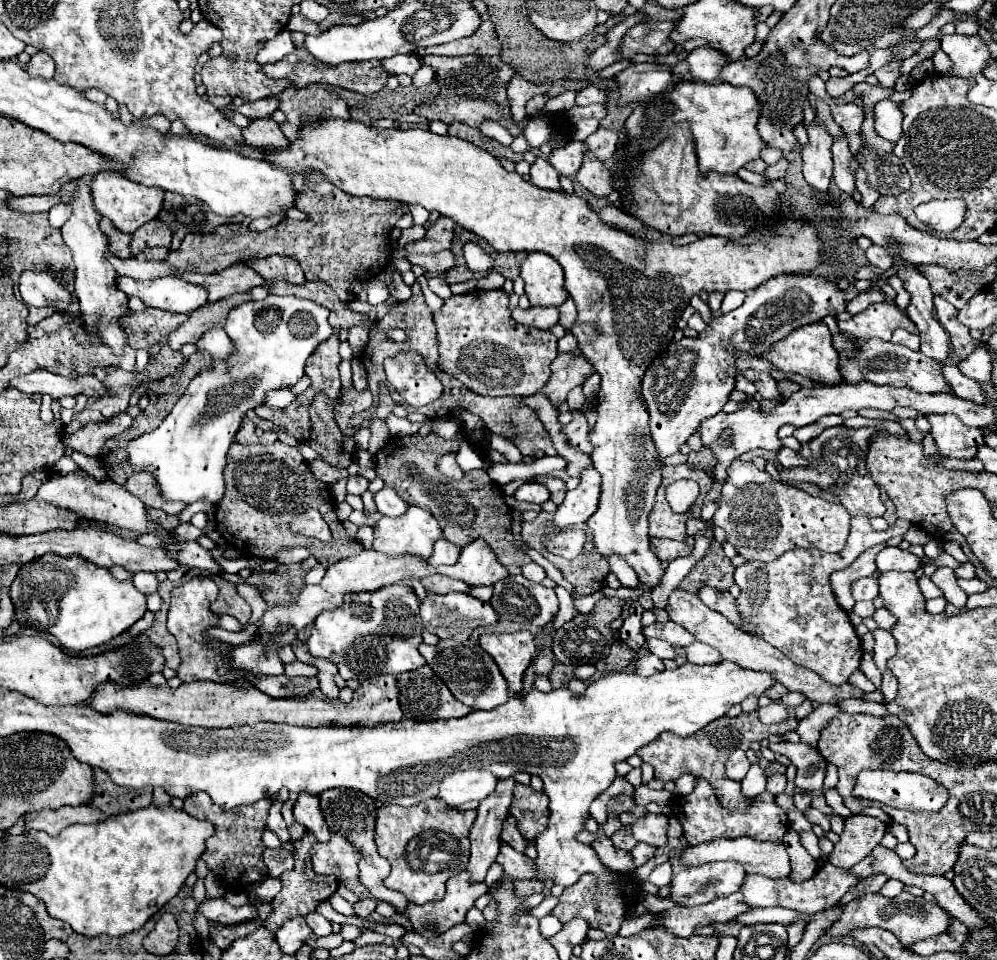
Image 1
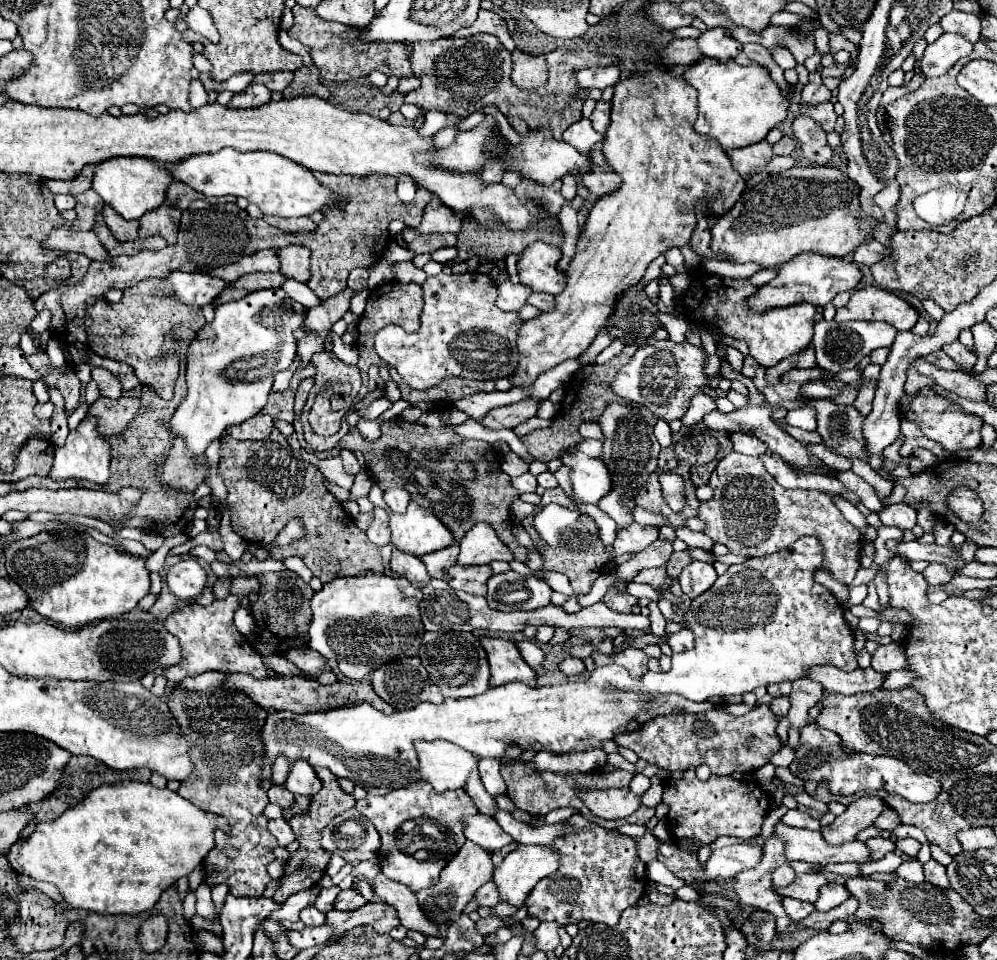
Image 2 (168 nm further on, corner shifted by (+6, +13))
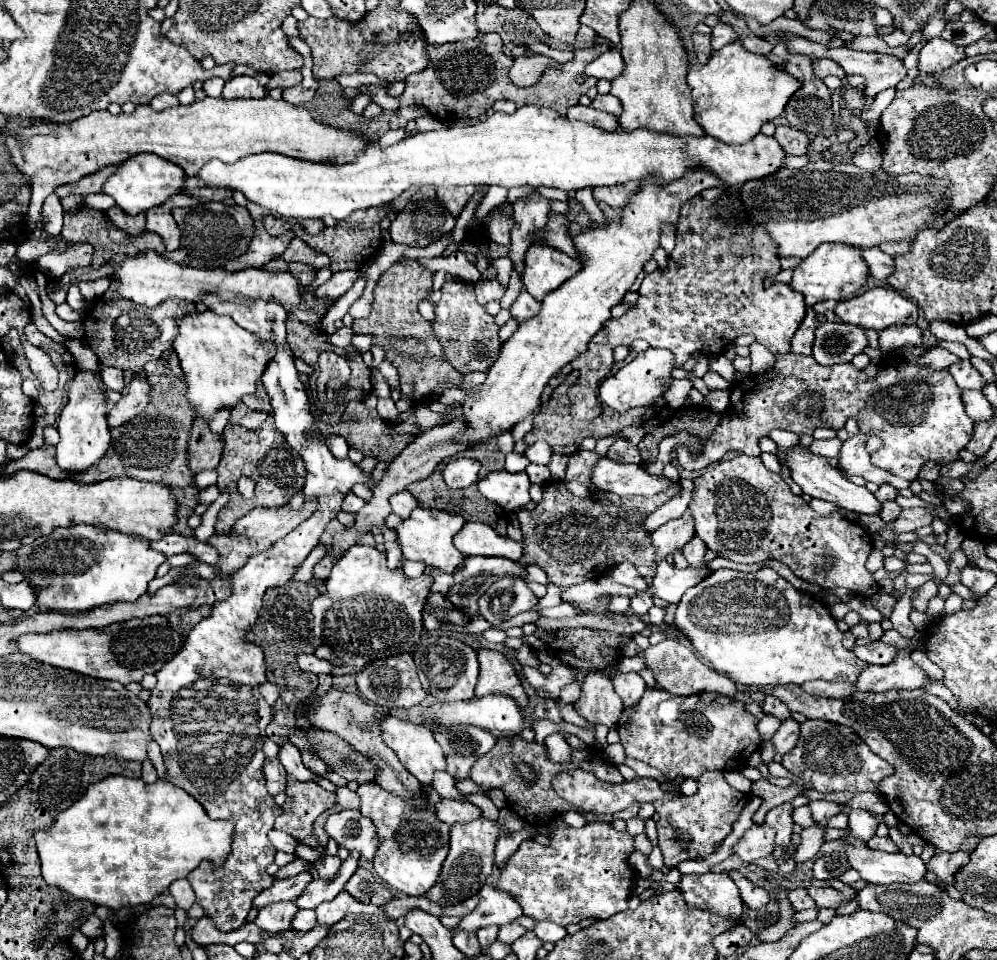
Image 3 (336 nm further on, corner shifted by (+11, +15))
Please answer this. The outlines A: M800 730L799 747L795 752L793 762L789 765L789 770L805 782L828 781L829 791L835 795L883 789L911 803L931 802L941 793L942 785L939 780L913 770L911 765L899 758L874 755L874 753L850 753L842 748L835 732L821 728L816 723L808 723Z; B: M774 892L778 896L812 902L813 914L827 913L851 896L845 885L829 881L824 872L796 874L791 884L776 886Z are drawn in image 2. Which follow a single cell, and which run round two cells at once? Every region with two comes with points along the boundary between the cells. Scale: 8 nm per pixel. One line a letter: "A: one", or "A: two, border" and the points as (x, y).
A: one
B: two, border (830, 881), (818, 890), (814, 903)

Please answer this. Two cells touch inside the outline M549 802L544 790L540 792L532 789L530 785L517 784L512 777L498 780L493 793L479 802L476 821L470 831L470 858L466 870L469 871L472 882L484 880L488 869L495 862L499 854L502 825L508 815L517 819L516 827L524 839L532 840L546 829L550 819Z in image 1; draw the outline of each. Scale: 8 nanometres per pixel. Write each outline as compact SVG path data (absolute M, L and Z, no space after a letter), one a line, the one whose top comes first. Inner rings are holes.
M512 777L507 779L498 780L497 786L488 798L479 802L479 808L476 809L477 817L473 828L471 828L470 840L470 858L468 867L472 882L481 882L485 879L488 869L491 868L500 848L500 833L502 830L503 822L506 822L509 815L509 805L513 802L513 791L517 783Z
M517 784L508 811L517 819L516 827L524 839L532 840L545 831L550 819L549 802L544 790L540 792L530 785Z

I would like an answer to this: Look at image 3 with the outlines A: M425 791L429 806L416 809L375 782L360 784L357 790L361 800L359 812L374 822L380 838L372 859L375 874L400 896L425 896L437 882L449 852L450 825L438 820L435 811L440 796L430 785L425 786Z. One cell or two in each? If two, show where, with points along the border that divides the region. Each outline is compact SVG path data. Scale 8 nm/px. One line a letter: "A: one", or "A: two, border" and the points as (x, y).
A: one

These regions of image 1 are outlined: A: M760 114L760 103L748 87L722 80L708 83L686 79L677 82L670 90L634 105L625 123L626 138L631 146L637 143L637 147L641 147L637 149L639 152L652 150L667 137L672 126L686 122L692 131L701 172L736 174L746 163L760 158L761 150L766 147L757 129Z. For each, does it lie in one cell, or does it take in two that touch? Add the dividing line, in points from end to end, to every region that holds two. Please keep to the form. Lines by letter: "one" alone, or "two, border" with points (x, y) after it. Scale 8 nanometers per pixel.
A: one

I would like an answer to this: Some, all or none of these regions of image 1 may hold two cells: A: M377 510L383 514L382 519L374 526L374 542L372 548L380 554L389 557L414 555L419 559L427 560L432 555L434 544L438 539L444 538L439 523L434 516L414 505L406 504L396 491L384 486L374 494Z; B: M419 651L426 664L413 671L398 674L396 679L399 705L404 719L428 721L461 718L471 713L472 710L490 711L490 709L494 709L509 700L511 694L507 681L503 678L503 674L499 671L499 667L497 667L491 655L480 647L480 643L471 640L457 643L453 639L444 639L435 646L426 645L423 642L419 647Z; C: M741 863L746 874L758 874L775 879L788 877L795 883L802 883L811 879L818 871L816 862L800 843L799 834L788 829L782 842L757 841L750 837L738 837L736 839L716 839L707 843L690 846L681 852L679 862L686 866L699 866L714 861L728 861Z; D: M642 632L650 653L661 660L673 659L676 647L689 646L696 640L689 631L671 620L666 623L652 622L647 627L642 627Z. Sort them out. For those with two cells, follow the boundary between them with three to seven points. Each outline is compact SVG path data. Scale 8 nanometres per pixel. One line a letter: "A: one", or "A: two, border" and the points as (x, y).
A: two, border (410, 506), (403, 514), (383, 516)
B: two, border (425, 664), (461, 703), (466, 704), (472, 709)
C: two, border (782, 841), (790, 861), (789, 877)
D: two, border (647, 639), (650, 637), (664, 639), (674, 648)

